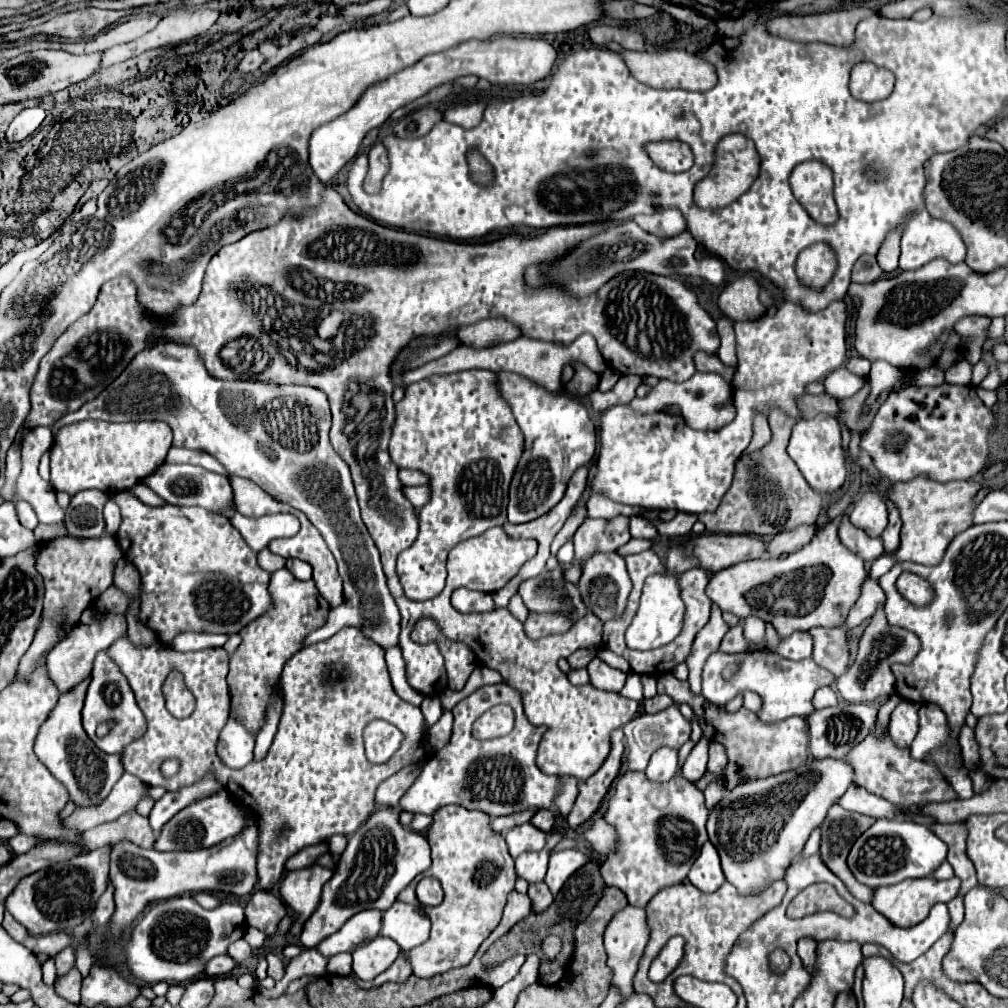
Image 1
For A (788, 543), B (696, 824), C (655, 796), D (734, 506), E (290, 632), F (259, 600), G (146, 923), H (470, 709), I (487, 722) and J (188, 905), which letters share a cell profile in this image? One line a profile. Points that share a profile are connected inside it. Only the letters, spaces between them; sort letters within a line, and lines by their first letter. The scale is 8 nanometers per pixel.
A
B C
D
E
F
G J
H
I

